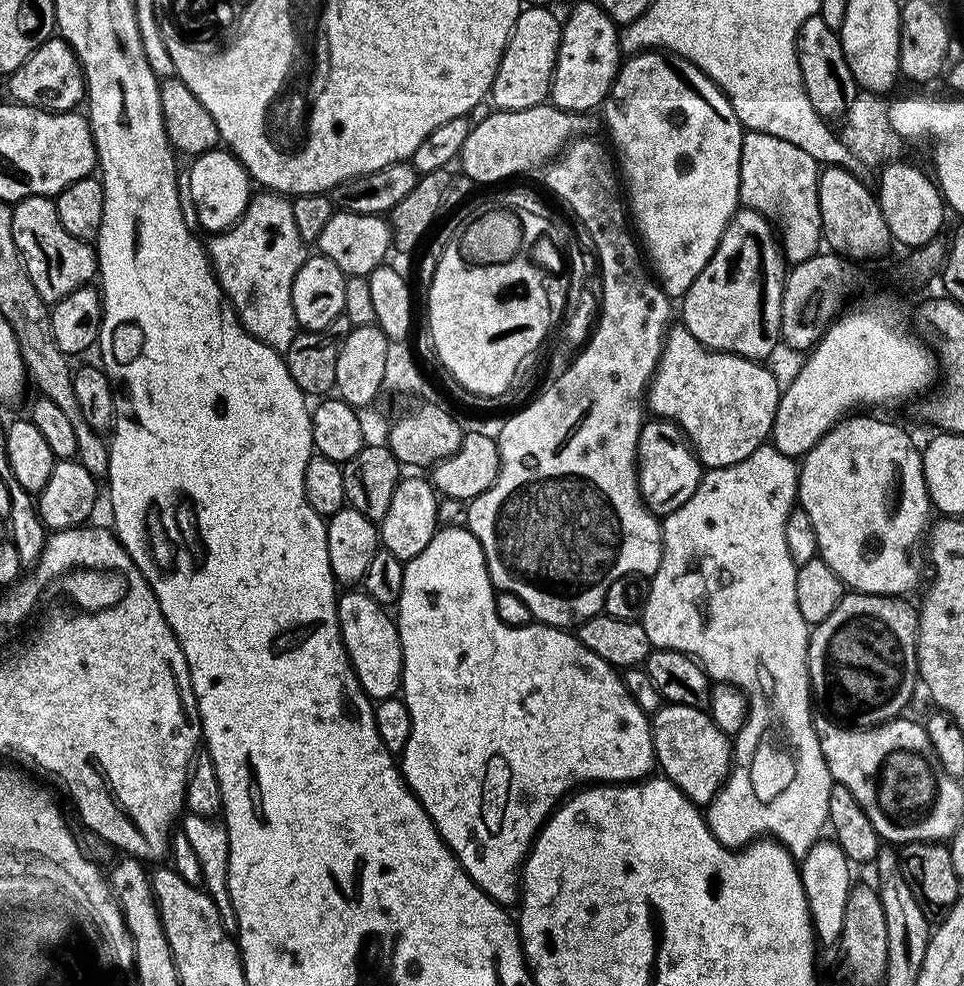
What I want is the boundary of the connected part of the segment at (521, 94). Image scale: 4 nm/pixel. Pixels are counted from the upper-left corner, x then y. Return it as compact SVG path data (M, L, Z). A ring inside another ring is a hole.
M528 8L521 11L509 35L508 44L505 46L501 56L500 65L497 66L497 73L490 93L490 100L493 100L495 107L501 112L510 110L526 110L530 106L538 106L549 99L552 91L552 72L556 68L556 55L560 49L560 33L562 31L561 17L556 17L548 8Z

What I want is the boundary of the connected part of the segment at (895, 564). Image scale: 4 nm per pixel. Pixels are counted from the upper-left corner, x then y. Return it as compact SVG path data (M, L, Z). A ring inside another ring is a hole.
M852 414L840 421L835 428L831 428L823 438L815 444L803 457L798 468L798 504L801 511L810 518L810 526L814 526L816 535L816 546L819 559L825 560L838 574L838 578L853 592L869 592L875 596L899 596L903 597L904 592L908 592L916 584L920 572L912 565L912 560L908 555L912 552L912 547L920 540L920 531L924 528L924 523L928 520L930 513L930 501L928 499L928 487L924 481L924 457L921 449L916 448L914 441L908 437L908 432L904 428L899 428L896 424L891 424L888 420L879 420L876 414Z

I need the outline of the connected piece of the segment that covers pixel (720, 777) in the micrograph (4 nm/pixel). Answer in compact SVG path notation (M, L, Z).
M681 707L679 712L684 720L666 712L659 717L660 724L658 720L652 737L656 764L668 775L665 776L667 783L675 791L697 806L708 806L728 778L729 768L732 767L733 741L715 724L707 711Z

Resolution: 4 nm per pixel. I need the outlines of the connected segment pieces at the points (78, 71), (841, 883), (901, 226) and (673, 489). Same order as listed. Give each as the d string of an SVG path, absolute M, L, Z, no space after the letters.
M54 34L41 48L34 50L34 54L30 54L30 58L26 58L7 80L8 92L12 95L9 97L18 104L50 112L75 112L86 100L84 67L80 65L76 51L59 34Z
M821 838L799 861L800 881L806 894L813 933L821 945L835 945L842 934L842 918L846 914L846 898L854 883L853 865L835 839Z
M899 158L885 164L879 176L878 199L891 232L891 239L896 244L905 244L906 247L912 248L908 250L919 250L939 237L936 235L944 224L946 205L933 177L923 176L918 169L903 162L904 160Z
M648 418L640 431L636 451L636 477L640 497L657 518L669 516L678 510L678 506L682 506L682 502L688 501L690 494L698 490L702 465L684 439L684 431L673 420Z

